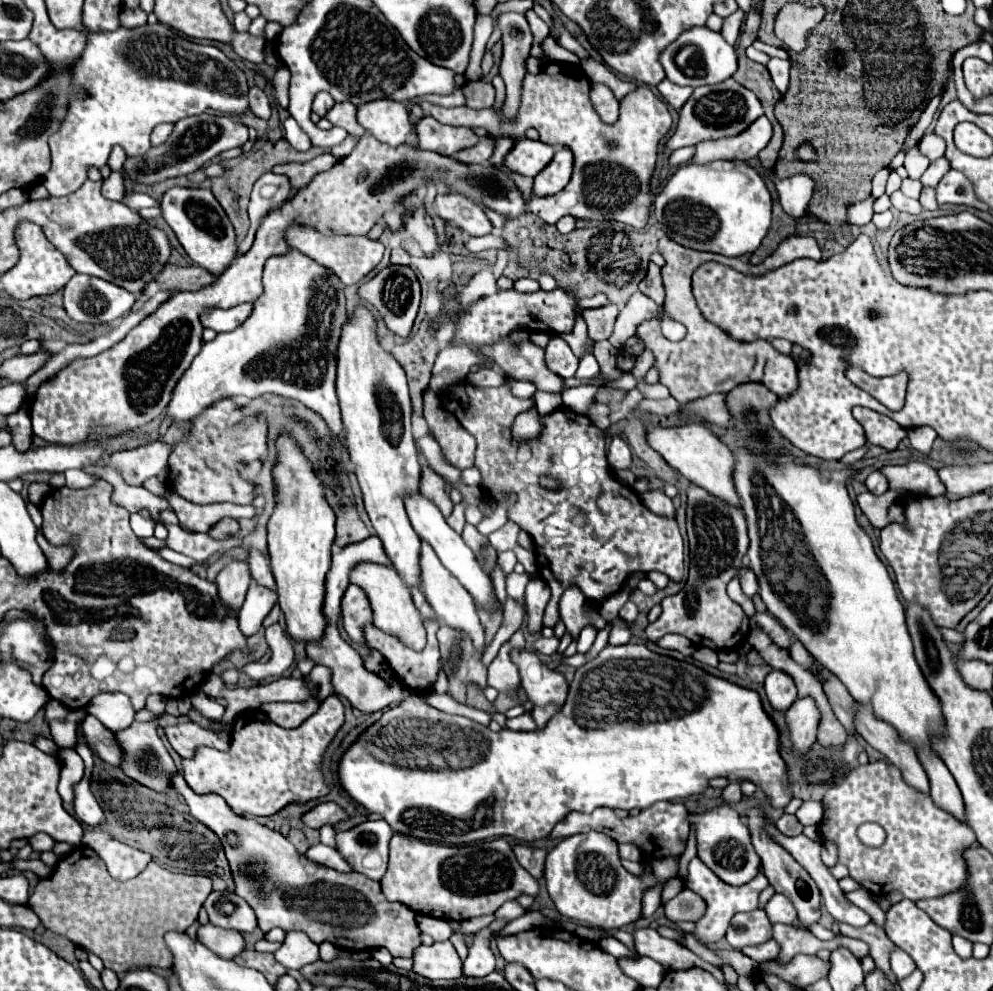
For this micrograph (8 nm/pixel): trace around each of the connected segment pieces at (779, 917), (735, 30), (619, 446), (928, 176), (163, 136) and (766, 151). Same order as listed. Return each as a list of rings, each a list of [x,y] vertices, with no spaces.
[[[776,893],[768,901],[766,913],[768,913],[770,923],[786,923],[786,925],[792,925],[796,921],[796,909],[794,909],[792,901],[786,895],[780,895],[780,893]]]
[[[738,9],[736,13],[732,13],[730,17],[724,19],[724,25],[722,25],[722,37],[730,43],[730,45],[736,45],[738,41],[738,35],[740,35],[740,25],[744,21],[744,13]]]
[[[618,435],[612,437],[612,443],[608,447],[608,463],[610,463],[610,467],[614,471],[628,469],[630,463],[632,463],[632,451],[630,451],[630,447]]]
[[[940,157],[936,161],[930,163],[930,167],[926,169],[926,173],[922,175],[922,185],[924,187],[936,187],[940,183],[940,179],[950,171],[950,163],[946,157]]]
[[[160,123],[160,125],[156,125],[154,131],[152,131],[152,135],[150,135],[152,145],[160,145],[160,143],[164,143],[164,141],[168,139],[170,133],[172,133],[172,123]]]
[[[774,119],[772,121],[772,127],[774,127],[774,135],[772,135],[772,141],[758,153],[758,159],[764,167],[774,167],[776,159],[778,159],[778,151],[782,147],[782,141],[784,141],[784,133],[782,133],[782,127],[778,125],[778,121]]]

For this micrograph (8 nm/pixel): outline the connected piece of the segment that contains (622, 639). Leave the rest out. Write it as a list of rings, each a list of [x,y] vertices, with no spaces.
[[[620,617],[612,619],[612,629],[610,629],[610,637],[608,637],[608,643],[610,645],[624,645],[630,641],[630,629],[628,629],[628,623],[622,621]]]

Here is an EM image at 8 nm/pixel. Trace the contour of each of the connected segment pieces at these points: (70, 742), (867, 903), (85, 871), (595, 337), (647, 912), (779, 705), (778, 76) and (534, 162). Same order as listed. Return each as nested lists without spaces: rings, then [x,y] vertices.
[[[70,711],[64,719],[50,721],[52,739],[58,747],[74,747],[76,745],[76,727],[86,717],[84,711]]]
[[[858,889],[853,892],[845,893],[845,896],[851,903],[854,903],[854,905],[866,913],[872,915],[872,919],[874,919],[880,927],[884,927],[886,913],[870,898],[869,892],[866,889]]]
[[[80,845],[72,849],[72,853],[58,861],[54,873],[48,879],[38,881],[34,893],[28,899],[28,905],[40,917],[42,925],[48,931],[68,937],[78,947],[98,955],[104,961],[106,969],[122,975],[132,969],[150,969],[150,967],[172,967],[172,953],[164,945],[164,933],[168,929],[186,931],[196,919],[202,903],[212,891],[210,877],[202,875],[184,875],[184,873],[170,873],[162,869],[158,863],[150,863],[138,877],[130,881],[116,881],[106,871],[104,861],[88,847]]]
[[[606,305],[606,307],[600,307],[600,309],[584,311],[584,319],[586,319],[586,325],[588,325],[588,337],[594,343],[608,339],[614,331],[616,317],[618,317],[616,305]]]
[[[656,885],[656,887],[646,891],[646,895],[644,895],[644,917],[652,917],[654,911],[660,907],[660,893],[662,893],[662,885]]]
[[[772,671],[764,681],[766,697],[776,711],[786,711],[792,707],[792,703],[798,699],[796,685],[792,685],[792,679],[786,673]]]
[[[770,59],[766,63],[766,69],[776,85],[776,89],[780,93],[784,93],[788,89],[788,79],[790,79],[790,61],[782,61],[782,59]]]
[[[518,139],[512,153],[508,153],[506,167],[510,171],[516,171],[526,177],[536,177],[554,157],[556,149],[542,141],[530,141],[530,139]]]

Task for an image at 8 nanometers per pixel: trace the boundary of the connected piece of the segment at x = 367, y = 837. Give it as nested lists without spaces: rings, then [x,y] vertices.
[[[366,821],[350,831],[336,833],[340,855],[354,871],[380,881],[388,867],[388,843],[394,831],[386,821]]]

